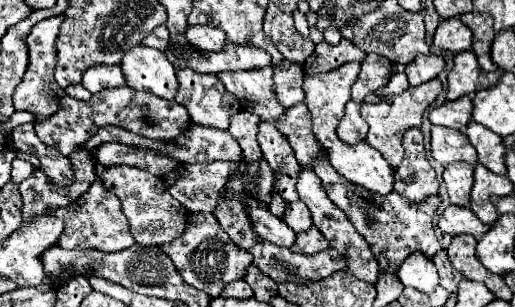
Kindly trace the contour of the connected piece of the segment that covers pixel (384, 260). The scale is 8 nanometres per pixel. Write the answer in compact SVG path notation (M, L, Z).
M314 160L314 172L322 180L322 186L328 194L328 198L344 210L348 220L354 224L360 236L370 244L372 252L380 252L380 268L400 268L404 258L408 258L412 252L422 252L424 256L432 258L434 252L440 248L434 228L432 228L432 218L436 214L436 208L440 204L438 196L426 198L422 204L412 204L404 196L398 196L396 192L390 192L388 196L372 196L366 188L360 188L358 184L352 184L344 180L330 164L328 160Z

